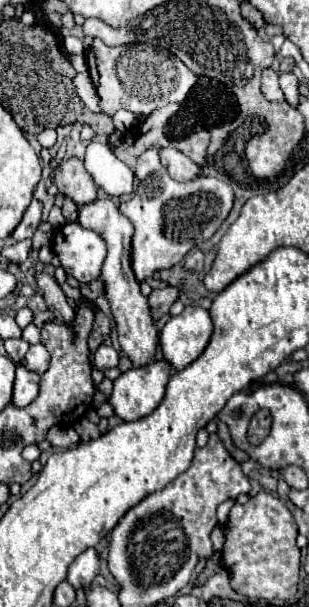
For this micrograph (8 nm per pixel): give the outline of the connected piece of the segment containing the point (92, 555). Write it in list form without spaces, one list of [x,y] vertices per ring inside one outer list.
[[[87,548],[69,566],[67,582],[73,588],[89,588],[89,584],[97,576],[97,572],[99,572],[99,552],[95,548]]]

